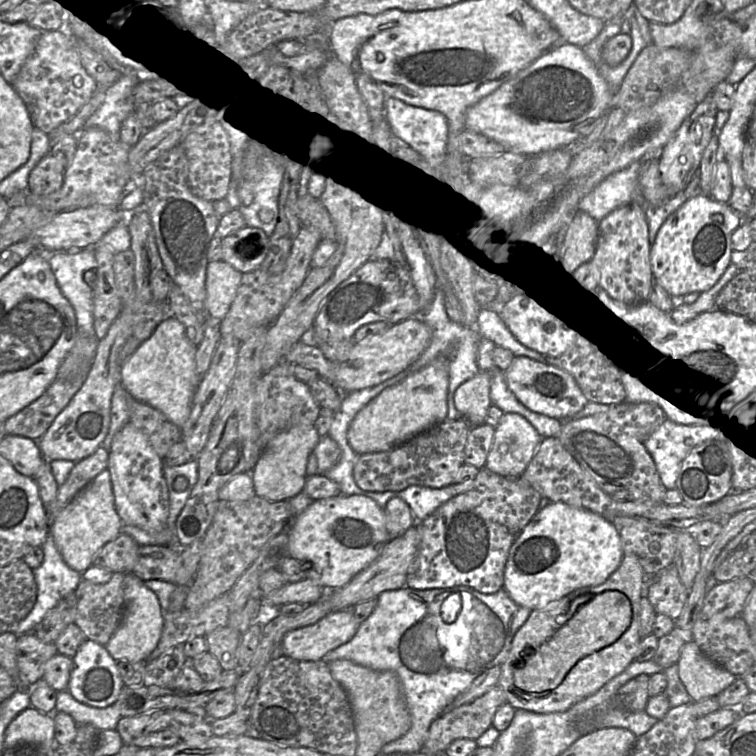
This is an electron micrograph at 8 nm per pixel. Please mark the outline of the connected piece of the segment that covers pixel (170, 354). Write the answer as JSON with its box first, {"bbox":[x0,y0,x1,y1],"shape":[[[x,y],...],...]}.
{"bbox":[121,317,200,429],"shape":[[[175,317],[162,321],[153,334],[124,362],[121,367],[121,384],[138,401],[151,405],[162,412],[179,429],[189,418],[194,393],[200,377],[196,371],[195,346],[186,336],[183,324]]]}

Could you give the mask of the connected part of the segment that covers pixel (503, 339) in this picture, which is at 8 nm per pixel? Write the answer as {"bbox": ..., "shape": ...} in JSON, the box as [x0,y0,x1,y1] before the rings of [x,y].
{"bbox":[476,306,553,360],"shape":[[[487,306],[479,312],[476,329],[483,338],[491,340],[496,346],[509,349],[515,356],[526,356],[533,360],[553,359],[547,355],[542,355],[521,344],[506,327],[499,315]]]}

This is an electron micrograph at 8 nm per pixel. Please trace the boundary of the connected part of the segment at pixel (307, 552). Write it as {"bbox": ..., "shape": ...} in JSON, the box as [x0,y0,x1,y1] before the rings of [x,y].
{"bbox":[287,495,390,590],"shape":[[[338,495],[313,500],[287,527],[289,557],[302,564],[306,578],[324,590],[344,587],[380,554],[390,537],[384,509],[363,495]]]}

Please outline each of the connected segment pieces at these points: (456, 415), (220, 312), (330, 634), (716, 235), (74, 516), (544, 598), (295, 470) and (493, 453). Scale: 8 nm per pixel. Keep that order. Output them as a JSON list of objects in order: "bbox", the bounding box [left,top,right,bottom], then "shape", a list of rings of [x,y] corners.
[{"bbox":[447,337,481,420],"shape":[[[481,337],[477,339],[475,344],[469,344],[467,349],[462,350],[461,353],[450,362],[451,371],[449,371],[447,420],[457,420],[461,418],[461,414],[454,404],[454,394],[459,386],[474,378],[480,371],[477,362],[477,349],[480,340]]]},{"bbox":[204,260,242,319],"shape":[[[222,260],[208,262],[204,301],[207,315],[216,319],[226,315],[235,299],[242,275],[242,272]]]},{"bbox":[281,610,360,661],"shape":[[[351,610],[333,611],[312,625],[286,633],[281,641],[282,655],[300,661],[322,660],[327,653],[350,641],[360,623]]]},{"bbox":[650,193,742,297],"shape":[[[702,193],[688,199],[662,224],[650,249],[650,263],[654,282],[663,287],[671,297],[683,297],[691,292],[705,292],[710,289],[731,263],[731,237],[742,224],[739,213],[729,204],[715,201]]]},{"bbox":[49,469,123,573],"shape":[[[105,469],[50,521],[49,535],[53,537],[65,563],[70,568],[83,573],[93,565],[96,553],[122,533],[123,525],[115,509],[110,473]]]},{"bbox":[503,502,624,608],"shape":[[[548,502],[513,542],[504,569],[503,589],[520,606],[543,608],[576,589],[603,583],[624,557],[619,529],[594,512]]]},{"bbox":[252,424,321,501],"shape":[[[315,424],[292,427],[277,434],[266,446],[252,470],[255,494],[271,501],[289,500],[298,495],[306,482],[308,457],[321,438]]]},{"bbox":[485,413,542,477],"shape":[[[504,413],[495,427],[485,468],[504,477],[519,477],[541,441],[542,437],[523,416]]]}]

